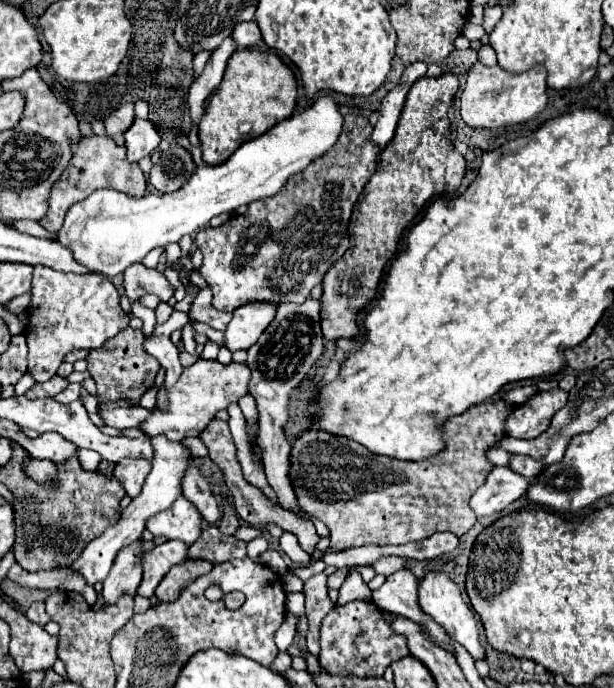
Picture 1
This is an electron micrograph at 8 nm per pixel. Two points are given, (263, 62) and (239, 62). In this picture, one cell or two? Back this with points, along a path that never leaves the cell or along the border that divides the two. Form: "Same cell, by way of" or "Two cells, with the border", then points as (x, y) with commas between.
Same cell, by way of (249, 58)

